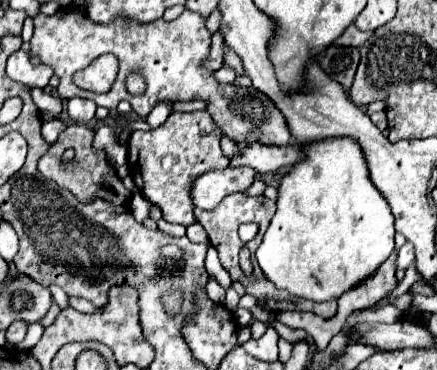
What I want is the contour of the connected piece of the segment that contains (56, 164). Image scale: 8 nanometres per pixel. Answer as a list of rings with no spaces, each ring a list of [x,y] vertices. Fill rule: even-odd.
[[[67,126],[65,132],[61,132],[59,140],[49,148],[49,152],[39,160],[39,172],[57,182],[59,186],[71,190],[73,194],[79,196],[79,200],[89,200],[93,196],[103,196],[103,200],[107,200],[114,206],[125,206],[132,198],[131,192],[127,188],[123,188],[121,180],[115,176],[115,172],[111,172],[111,168],[107,168],[107,162],[103,160],[103,156],[99,156],[99,152],[91,152],[91,136],[93,130],[85,128],[85,126]],[[73,148],[75,150],[75,160],[71,160],[69,164],[65,164],[61,160],[61,154]]]

